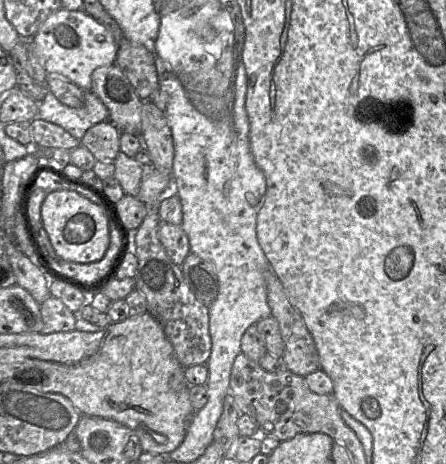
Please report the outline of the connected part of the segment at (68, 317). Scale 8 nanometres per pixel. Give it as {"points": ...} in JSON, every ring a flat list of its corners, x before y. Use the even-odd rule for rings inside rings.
{"points":[[49,295,40,304,40,312,43,320,43,328,40,333,75,330,75,314,58,298]]}

